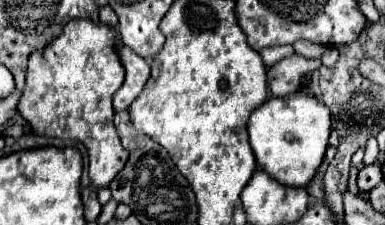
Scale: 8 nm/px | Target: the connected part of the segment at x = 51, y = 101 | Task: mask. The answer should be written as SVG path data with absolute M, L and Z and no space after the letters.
M68 22L64 26L60 38L46 46L40 54L38 50L30 54L28 70L26 70L26 88L18 102L18 112L30 122L32 130L40 136L56 136L56 138L76 138L84 142L90 156L90 178L96 188L108 186L110 180L124 168L128 160L128 150L122 148L118 132L114 128L114 108L112 96L124 82L124 66L118 54L118 30L104 22Z

